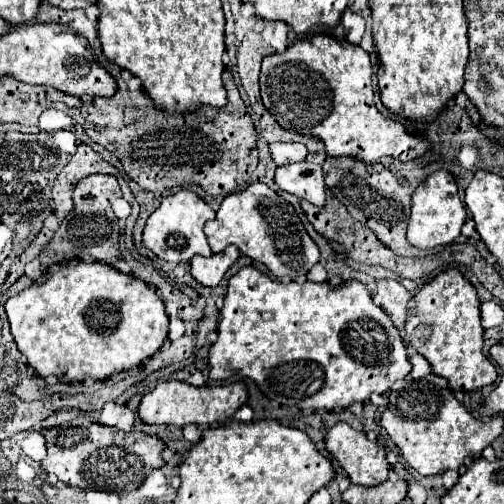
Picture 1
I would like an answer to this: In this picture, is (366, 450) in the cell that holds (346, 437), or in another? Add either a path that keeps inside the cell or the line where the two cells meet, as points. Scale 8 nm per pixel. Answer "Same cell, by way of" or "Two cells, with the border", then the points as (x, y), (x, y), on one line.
Same cell, by way of (353, 451)

